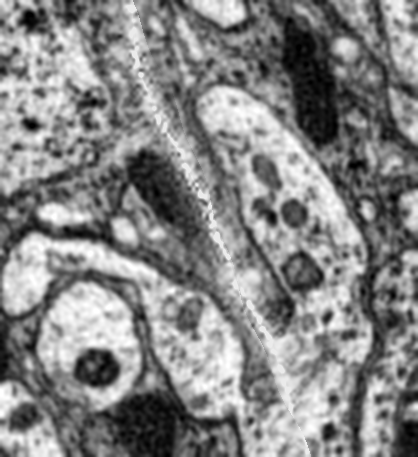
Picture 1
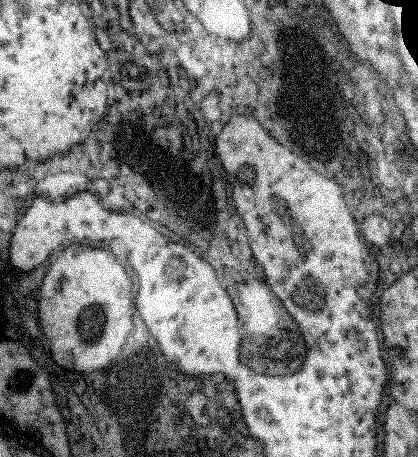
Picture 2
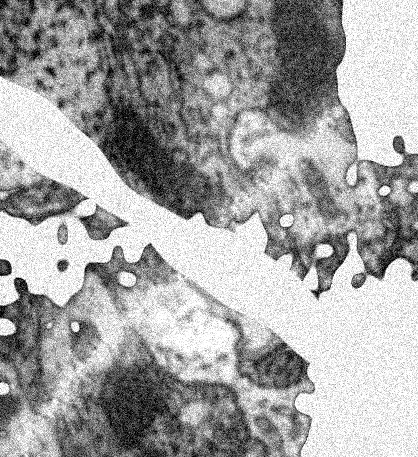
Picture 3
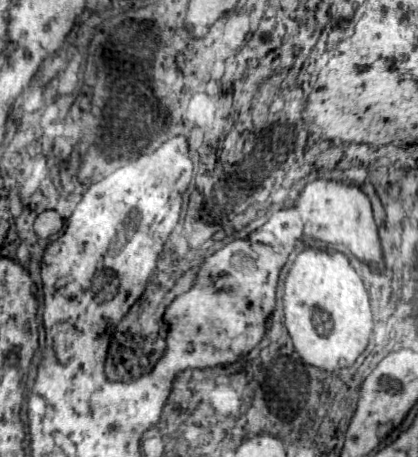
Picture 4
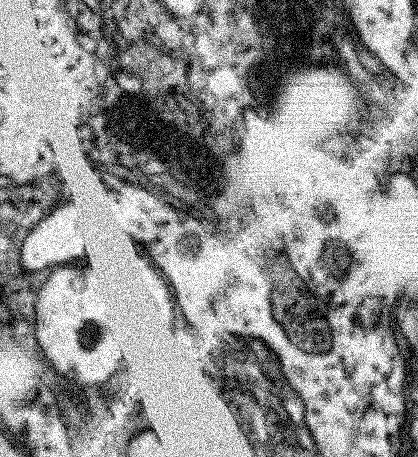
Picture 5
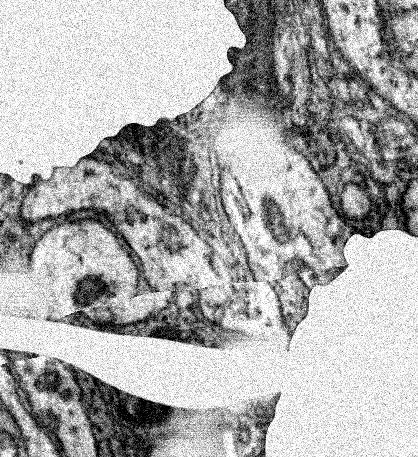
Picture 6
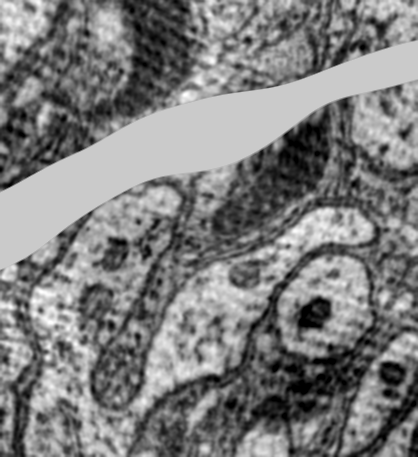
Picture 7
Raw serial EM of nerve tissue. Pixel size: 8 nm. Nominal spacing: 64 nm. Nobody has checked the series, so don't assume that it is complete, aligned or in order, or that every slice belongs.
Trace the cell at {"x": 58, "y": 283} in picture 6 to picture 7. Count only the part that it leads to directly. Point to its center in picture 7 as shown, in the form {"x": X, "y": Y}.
{"x": 323, "y": 303}

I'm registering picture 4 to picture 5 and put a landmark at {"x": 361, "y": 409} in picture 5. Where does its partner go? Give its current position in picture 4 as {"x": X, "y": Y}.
{"x": 69, "y": 445}

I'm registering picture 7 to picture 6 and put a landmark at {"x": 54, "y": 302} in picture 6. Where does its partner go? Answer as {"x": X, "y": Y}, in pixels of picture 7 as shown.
{"x": 347, "y": 321}

